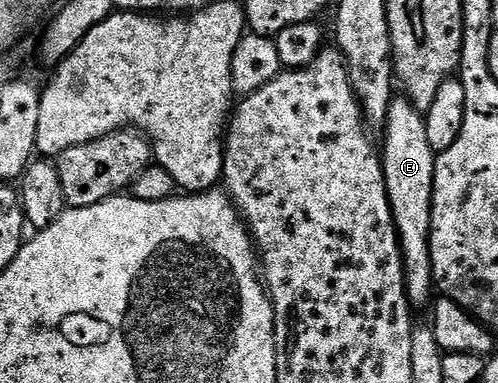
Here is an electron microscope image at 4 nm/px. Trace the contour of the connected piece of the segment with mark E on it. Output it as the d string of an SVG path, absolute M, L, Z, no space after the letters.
M407 98L393 99L388 111L388 122L382 135L384 135L382 163L388 201L392 207L396 233L400 235L400 252L404 255L404 288L408 292L409 305L419 310L428 299L431 301L434 296L430 230L432 229L432 187L437 153L432 151L430 142L426 142L424 116Z

